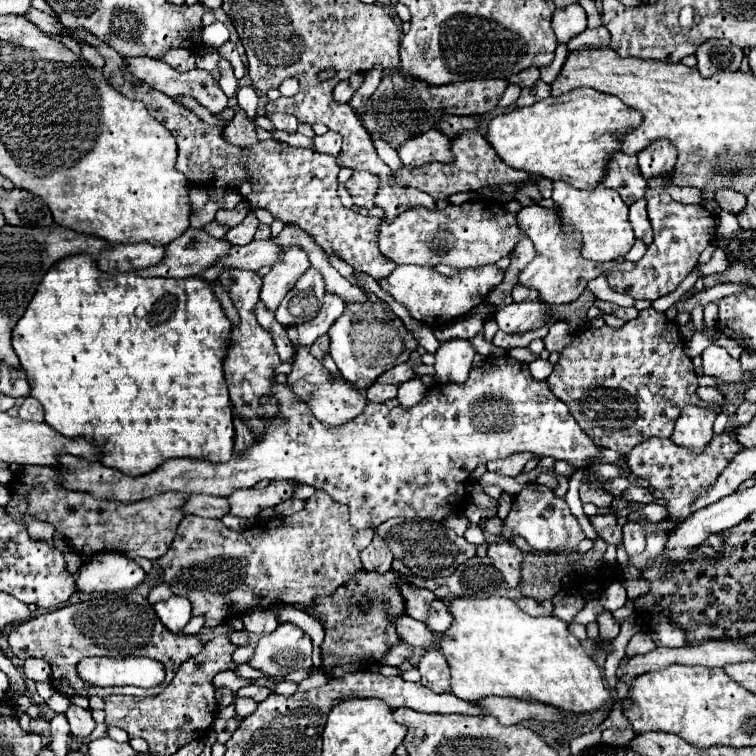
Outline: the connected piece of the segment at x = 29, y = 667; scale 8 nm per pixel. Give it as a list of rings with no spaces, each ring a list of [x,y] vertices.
[[[29,658],[23,664],[23,672],[27,678],[35,680],[35,682],[49,682],[51,676],[51,666],[45,660],[39,658]]]

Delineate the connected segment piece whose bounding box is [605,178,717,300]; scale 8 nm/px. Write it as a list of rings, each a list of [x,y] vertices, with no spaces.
[[[669,178],[651,180],[649,190],[645,194],[647,212],[653,226],[655,240],[647,246],[645,256],[637,262],[635,270],[631,272],[607,272],[609,286],[617,292],[629,294],[633,298],[655,300],[669,292],[673,292],[683,278],[697,266],[699,254],[707,244],[715,240],[715,216],[701,204],[681,204],[675,202],[669,194],[659,192],[659,184],[669,184]]]

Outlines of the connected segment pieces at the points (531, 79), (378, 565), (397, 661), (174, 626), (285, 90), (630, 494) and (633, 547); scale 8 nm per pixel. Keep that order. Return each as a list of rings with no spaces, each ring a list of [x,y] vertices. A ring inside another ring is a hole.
[[[531,66],[531,68],[527,68],[525,72],[519,72],[519,74],[515,74],[513,78],[509,78],[511,84],[519,84],[519,86],[523,86],[523,88],[533,86],[537,80],[539,80],[539,68],[537,68],[537,66]]]
[[[375,536],[373,542],[361,552],[361,562],[363,562],[365,570],[385,572],[385,570],[391,568],[393,554],[389,552],[389,546],[385,544],[385,540],[381,540],[379,536]]]
[[[397,644],[387,652],[385,662],[389,666],[401,666],[405,660],[411,660],[411,656],[413,656],[413,648],[409,644]]]
[[[171,596],[155,604],[155,612],[171,632],[181,632],[191,620],[191,602],[185,596]]]
[[[287,78],[281,83],[278,89],[282,96],[294,96],[299,91],[298,80],[295,78]]]
[[[631,484],[631,488],[627,488],[627,492],[621,494],[621,498],[625,502],[639,502],[639,504],[649,504],[649,502],[655,500],[649,488],[643,488],[643,486],[637,486],[637,484]]]
[[[627,522],[623,526],[623,544],[627,554],[637,554],[645,548],[645,536],[637,522]]]

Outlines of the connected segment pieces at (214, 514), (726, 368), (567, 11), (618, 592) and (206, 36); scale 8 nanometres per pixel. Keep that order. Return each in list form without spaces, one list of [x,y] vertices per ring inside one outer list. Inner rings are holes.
[[[191,494],[185,504],[181,506],[183,516],[195,514],[203,518],[221,518],[227,512],[227,498],[217,496],[205,496],[205,494]]]
[[[711,344],[709,348],[703,350],[703,372],[713,378],[721,378],[723,382],[739,382],[739,380],[749,380],[751,374],[741,372],[739,362],[733,360],[725,348]]]
[[[571,4],[563,10],[555,10],[553,16],[553,30],[559,42],[569,42],[573,36],[581,34],[587,28],[585,10],[579,4]]]
[[[621,582],[609,584],[609,586],[605,588],[605,594],[601,596],[601,604],[603,604],[603,608],[609,610],[609,612],[621,608],[621,606],[625,604],[625,600],[627,600],[627,592],[625,592],[625,588],[623,588]]]
[[[215,20],[211,26],[205,26],[205,28],[201,30],[201,42],[203,42],[203,46],[207,46],[207,48],[219,50],[227,40],[229,40],[229,30],[227,30],[227,26],[225,26],[223,22],[219,22],[219,20]]]

